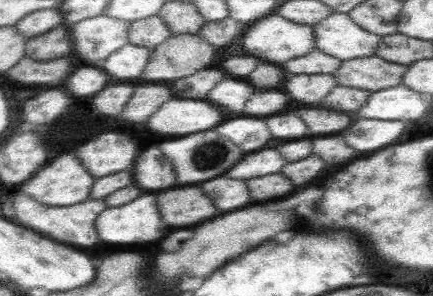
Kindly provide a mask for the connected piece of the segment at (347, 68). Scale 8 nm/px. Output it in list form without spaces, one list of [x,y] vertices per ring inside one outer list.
[[[371,56],[340,61],[338,69],[330,74],[334,76],[338,86],[376,92],[400,84],[404,71],[405,65]]]

